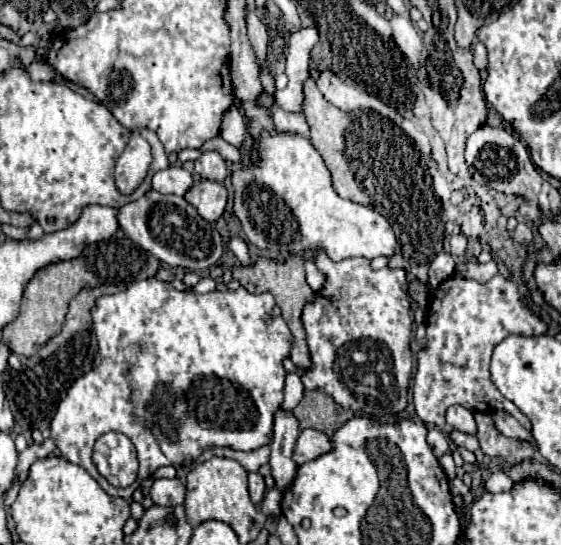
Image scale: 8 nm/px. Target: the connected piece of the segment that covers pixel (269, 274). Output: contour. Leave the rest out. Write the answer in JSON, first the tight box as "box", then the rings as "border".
{"box":[232,255,314,371],"border":[[[294,255],[294,257],[288,257],[284,261],[272,261],[272,259],[264,259],[260,257],[256,261],[256,265],[250,265],[250,267],[234,267],[232,269],[232,275],[236,281],[240,281],[240,285],[244,289],[248,289],[250,293],[272,293],[274,299],[276,299],[276,305],[282,309],[282,317],[284,321],[288,323],[292,335],[294,335],[294,345],[292,345],[292,353],[290,353],[290,359],[294,361],[294,365],[300,369],[300,371],[308,371],[312,369],[312,357],[310,357],[310,351],[308,351],[308,345],[306,345],[306,331],[302,327],[302,311],[308,303],[314,301],[314,291],[310,289],[310,285],[306,283],[306,277],[304,277],[304,261],[302,257]]]}

